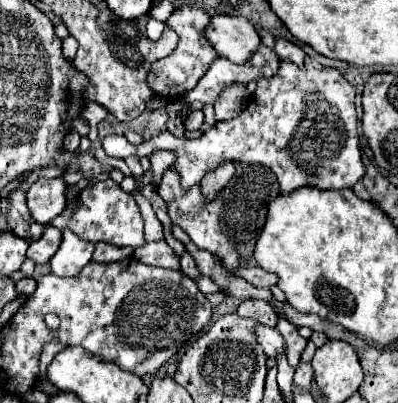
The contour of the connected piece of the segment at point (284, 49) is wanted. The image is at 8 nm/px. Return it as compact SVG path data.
M276 37L274 51L276 51L276 55L280 55L280 59L292 59L294 63L302 63L302 59L306 55L298 45L290 43L288 39L280 39L280 37Z

